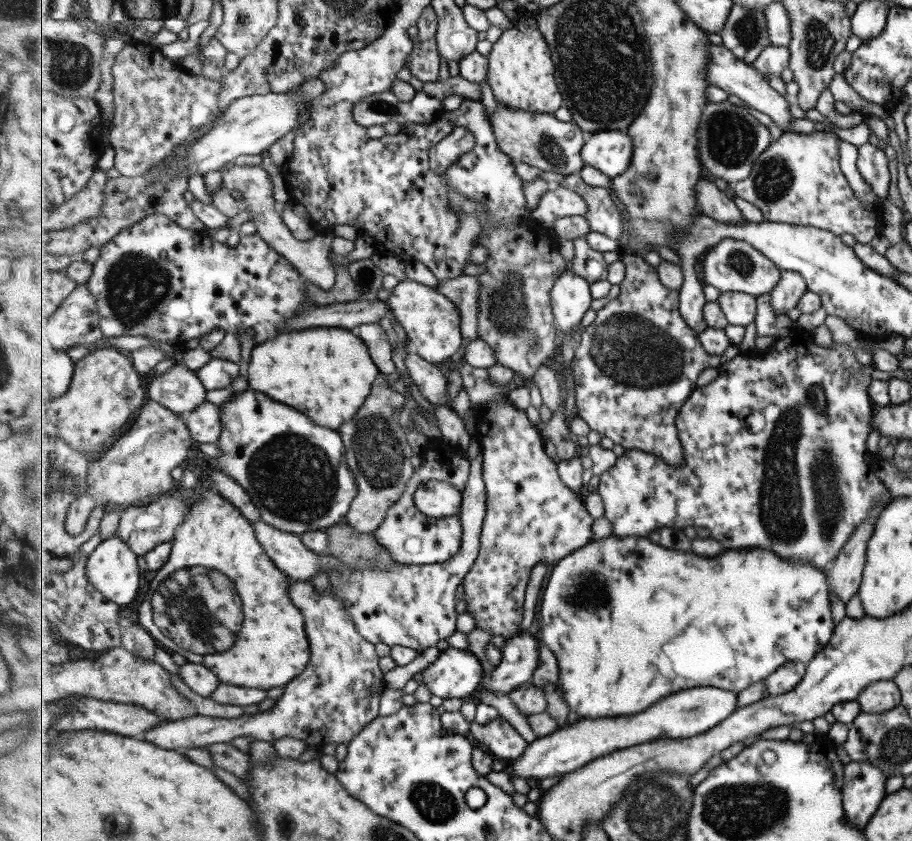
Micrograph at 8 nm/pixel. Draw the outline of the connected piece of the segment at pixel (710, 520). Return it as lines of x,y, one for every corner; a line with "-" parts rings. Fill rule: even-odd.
796,326
789,334
778,337
769,350
756,350
751,356
745,359
744,352
735,355
731,360
721,363
717,369
719,376
701,388
695,388
689,399
682,406
679,413
677,426
679,437
685,449
685,464
683,466
671,466
662,460
661,457
653,456
651,453
640,452
638,449
629,449
618,458
617,464
601,475
600,485
597,492
605,501
604,516
611,520
614,534
619,538
630,536
647,537
651,532
660,528
683,529
686,526
701,526
711,532
725,549
750,551
763,548
767,552
775,552
783,560
799,560
803,564
811,564
819,571
826,571
834,560
845,548
847,540
862,522
870,515
870,508
877,503
883,505
891,502
892,496
885,486
876,478
875,471
878,469
877,462
873,462
871,454
866,449
866,439
871,431
871,413
869,405
869,386
871,371
874,369
873,361
868,365
862,365
855,360
853,351
846,344
832,343
828,347
817,344
808,337
808,332
-
750,412
760,412
765,418
765,432
748,432
743,429
744,418

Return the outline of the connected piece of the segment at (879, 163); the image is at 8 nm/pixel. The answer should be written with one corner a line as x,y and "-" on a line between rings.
868,142
856,147
856,169
863,182
868,183
871,192
880,200
887,197
889,184
887,162
883,150

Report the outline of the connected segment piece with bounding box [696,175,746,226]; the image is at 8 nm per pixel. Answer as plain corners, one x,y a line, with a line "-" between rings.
708,176
698,180
698,204
702,212
723,224
743,224
745,216
727,193
719,190

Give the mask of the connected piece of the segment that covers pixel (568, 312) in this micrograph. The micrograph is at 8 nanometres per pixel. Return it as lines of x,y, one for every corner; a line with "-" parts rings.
571,267
555,281
551,298
557,330
563,335
571,334
571,330
583,320
585,312
591,308
594,299
590,282
575,274

